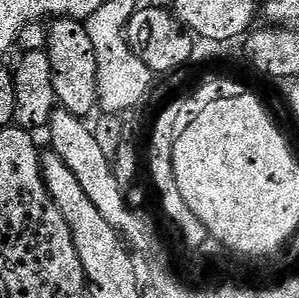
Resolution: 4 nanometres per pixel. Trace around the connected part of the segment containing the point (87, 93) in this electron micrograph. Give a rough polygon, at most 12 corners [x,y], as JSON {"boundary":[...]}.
{"boundary":[[82,20],[48,24],[59,107],[97,111],[98,58]]}

